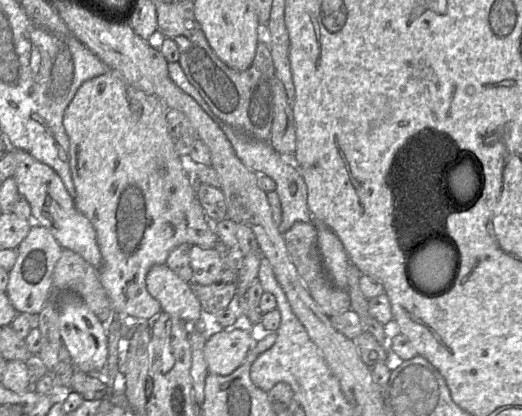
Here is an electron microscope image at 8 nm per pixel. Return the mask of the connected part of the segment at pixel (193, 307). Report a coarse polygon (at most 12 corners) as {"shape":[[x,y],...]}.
{"shape":[[166,264],[153,266],[146,288],[162,312],[186,324],[200,319],[190,287]]}

